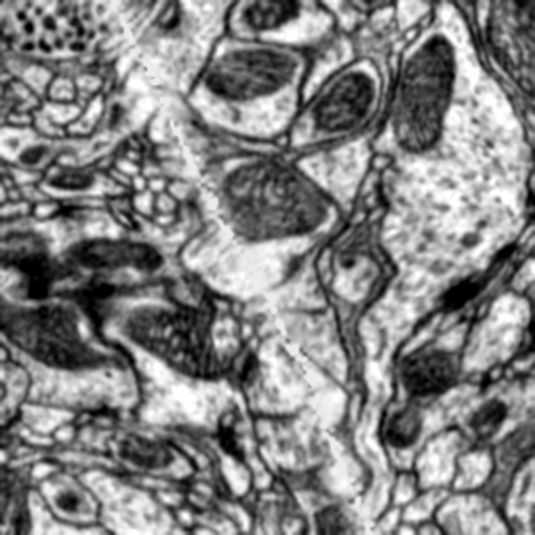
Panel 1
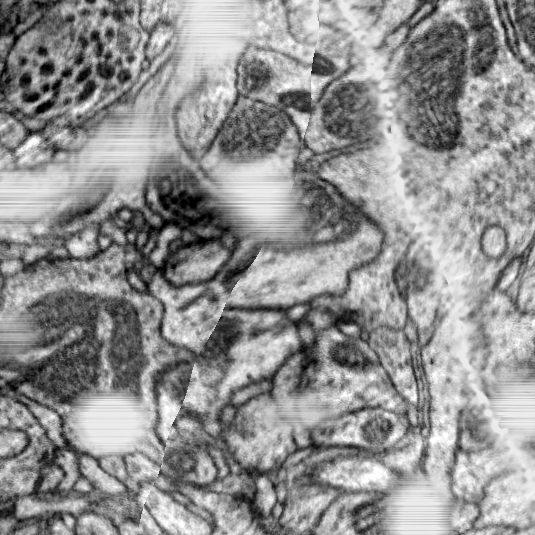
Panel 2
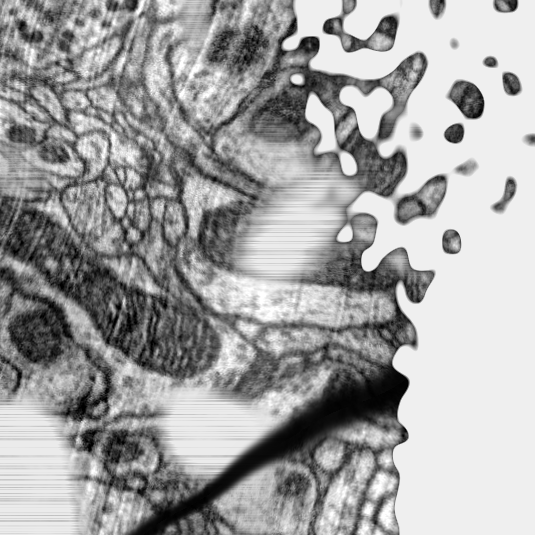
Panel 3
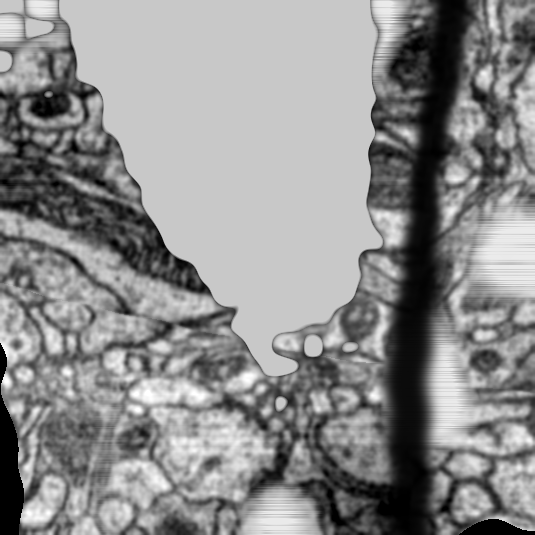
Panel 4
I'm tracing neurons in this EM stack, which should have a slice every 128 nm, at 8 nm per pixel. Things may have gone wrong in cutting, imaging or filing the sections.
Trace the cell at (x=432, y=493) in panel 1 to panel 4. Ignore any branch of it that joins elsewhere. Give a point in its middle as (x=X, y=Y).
(x=466, y=465)

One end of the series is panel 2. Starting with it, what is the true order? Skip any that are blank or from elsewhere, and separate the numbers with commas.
2, 1, 3, 4

